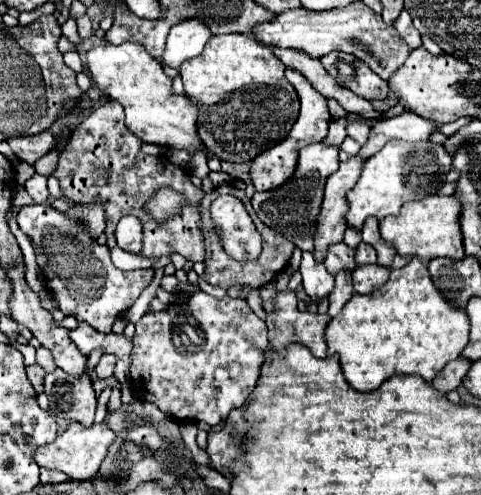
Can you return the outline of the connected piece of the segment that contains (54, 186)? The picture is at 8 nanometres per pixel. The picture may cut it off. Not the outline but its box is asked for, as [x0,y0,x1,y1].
[48,175,76,207]

